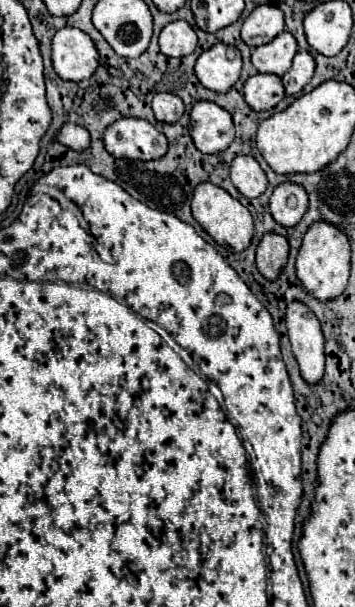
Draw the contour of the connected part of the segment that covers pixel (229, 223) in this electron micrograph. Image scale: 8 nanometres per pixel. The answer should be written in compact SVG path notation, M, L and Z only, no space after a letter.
M202 182L194 188L194 196L192 196L192 216L194 220L222 246L228 246L236 252L242 252L254 234L254 222L250 212L246 210L246 206L242 206L236 198L232 198L226 190L222 190L220 186L212 184L212 182Z

